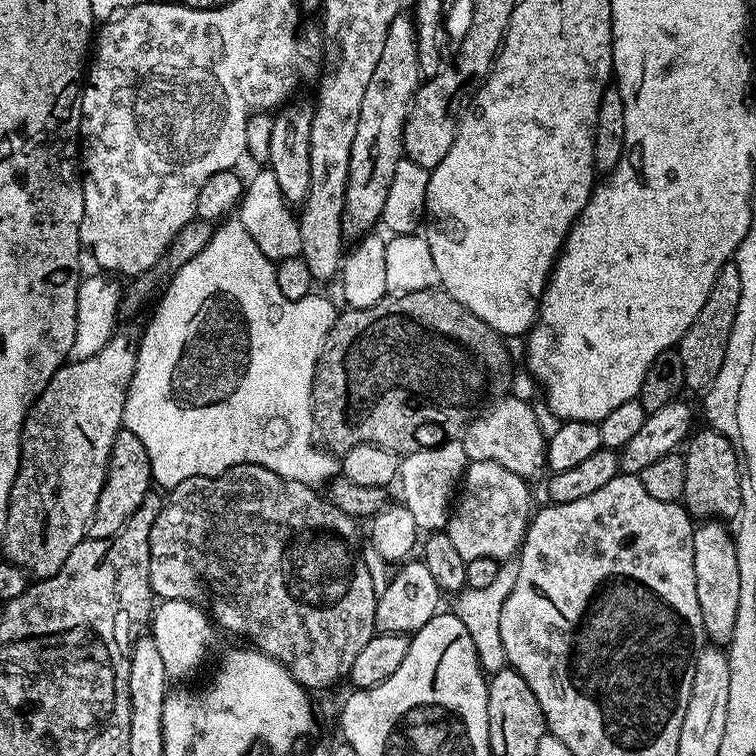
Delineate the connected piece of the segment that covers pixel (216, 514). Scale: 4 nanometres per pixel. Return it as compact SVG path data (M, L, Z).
M239 464L230 470L226 470L217 476L195 476L194 478L186 478L186 482L178 482L178 486L174 486L163 497L160 509L158 510L158 519L154 522L153 529L150 530L150 586L152 587L153 597L157 601L163 602L165 600L190 600L193 604L206 606L207 611L210 613L211 619L217 625L220 624L228 632L233 632L236 636L241 636L244 640L249 640L251 647L257 652L265 652L267 656L277 660L278 663L284 665L288 672L292 675L299 684L303 684L305 689L313 690L312 688L328 688L331 684L336 684L341 679L342 681L347 677L350 666L354 666L355 656L362 651L366 646L366 642L370 642L370 638L377 635L376 630L376 587L370 578L370 573L366 568L363 561L362 541L360 542L360 532L358 529L357 521L352 517L347 516L342 510L338 510L338 506L331 504L323 495L320 496L315 487L311 484L303 484L298 482L295 478L290 476L283 476L282 474L274 474L274 470L266 470L266 466L258 466L257 464Z

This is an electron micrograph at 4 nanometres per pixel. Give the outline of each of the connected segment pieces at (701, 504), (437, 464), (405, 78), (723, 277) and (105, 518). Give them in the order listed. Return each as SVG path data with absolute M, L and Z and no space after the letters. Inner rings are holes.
M713 428L693 431L686 441L682 452L686 466L686 490L682 503L693 518L704 522L728 522L731 516L732 519L739 517L744 508L742 460L737 445L723 431Z
M458 438L434 448L418 448L401 459L398 477L398 488L402 490L400 498L413 515L417 531L429 534L447 527L452 502L450 494L455 493L469 462L463 441Z
M400 11L386 30L386 43L378 57L378 67L366 86L362 110L358 110L358 130L354 130L354 146L350 146L350 174L346 182L344 203L344 235L360 238L381 223L382 206L394 178L394 170L404 156L404 127L412 99L422 83L418 66L416 21L407 11Z
M735 263L725 264L718 274L710 294L706 298L706 306L698 310L698 318L686 330L680 340L678 351L682 358L685 389L700 392L711 389L718 378L718 370L722 370L722 362L726 358L726 346L734 326L734 318L738 314L738 302L742 298L742 278L738 274Z
M121 427L114 438L106 482L102 486L102 494L98 494L98 506L94 506L92 521L88 523L87 539L92 542L107 542L117 536L153 488L150 452L146 450L146 446L142 446L142 441L130 429Z

